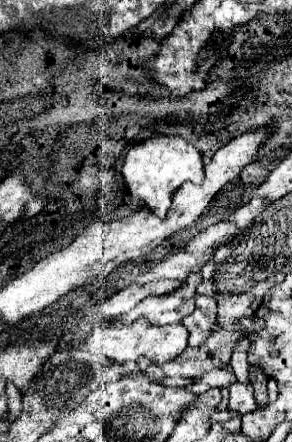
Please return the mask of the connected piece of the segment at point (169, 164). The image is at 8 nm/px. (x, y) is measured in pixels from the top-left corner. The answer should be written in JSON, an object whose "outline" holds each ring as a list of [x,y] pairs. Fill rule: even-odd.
{"outline":[[[153,136],[137,146],[133,146],[123,162],[123,178],[133,196],[137,196],[143,204],[155,210],[157,216],[165,218],[171,206],[171,194],[183,182],[203,182],[203,164],[201,152],[181,136]]]}

